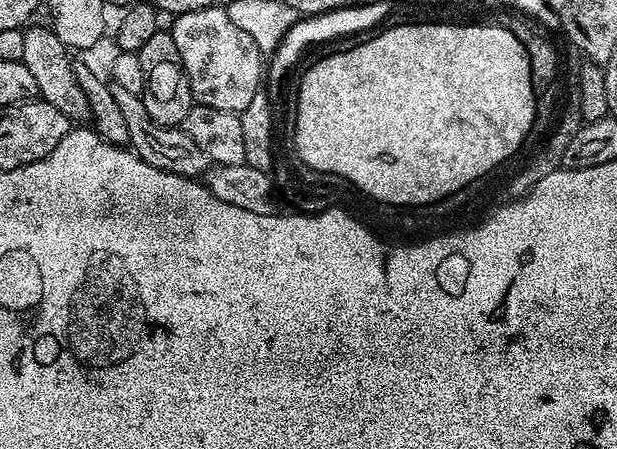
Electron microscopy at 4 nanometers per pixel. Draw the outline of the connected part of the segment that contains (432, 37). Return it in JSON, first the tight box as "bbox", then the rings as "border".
{"bbox":[293,21,539,199],"border":[[[408,21],[408,23],[401,23],[398,27],[386,26],[386,31],[378,30],[377,36],[374,39],[369,39],[366,43],[361,43],[358,47],[353,47],[350,51],[341,51],[338,55],[329,55],[326,59],[321,59],[305,76],[301,79],[301,92],[297,95],[297,132],[294,133],[293,139],[297,142],[297,159],[300,162],[306,163],[307,166],[312,167],[316,171],[328,172],[331,169],[336,169],[339,172],[339,177],[348,179],[352,177],[353,181],[349,187],[354,183],[369,183],[369,191],[377,191],[377,196],[381,199],[411,199],[415,195],[415,191],[449,191],[449,183],[465,183],[465,175],[481,175],[481,170],[484,167],[489,167],[491,161],[502,159],[505,156],[505,151],[519,151],[522,146],[521,142],[528,137],[528,131],[533,127],[533,118],[537,115],[537,99],[539,99],[538,92],[534,91],[531,85],[531,65],[529,64],[529,54],[525,51],[525,46],[507,29],[496,25],[490,26],[458,26],[454,22],[445,24],[427,24]]]}

